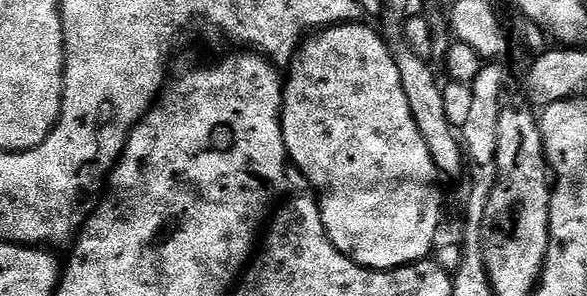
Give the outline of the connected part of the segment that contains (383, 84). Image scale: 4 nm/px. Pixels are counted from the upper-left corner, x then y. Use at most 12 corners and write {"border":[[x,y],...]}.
{"border":[[308,38],[283,88],[290,162],[337,249],[432,254],[443,199],[392,48]]}

